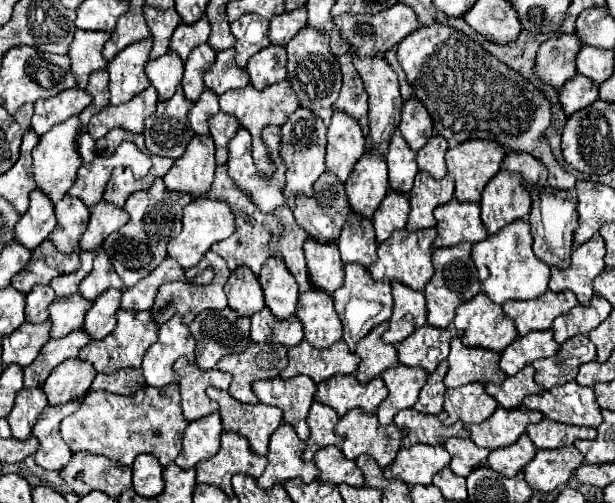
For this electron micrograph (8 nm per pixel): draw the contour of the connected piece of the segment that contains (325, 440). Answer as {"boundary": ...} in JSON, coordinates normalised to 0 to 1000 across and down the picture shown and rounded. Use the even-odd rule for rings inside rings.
{"boundary":[[[509,799],[506,815],[502,815],[502,851],[506,851],[506,831],[509,831],[509,867],[502,867],[499,875],[499,895],[493,903],[493,915],[509,915],[512,899],[528,891],[528,887],[554,887],[554,871],[541,859],[545,843],[551,839],[551,827],[541,811],[522,803],[522,799]]]}

